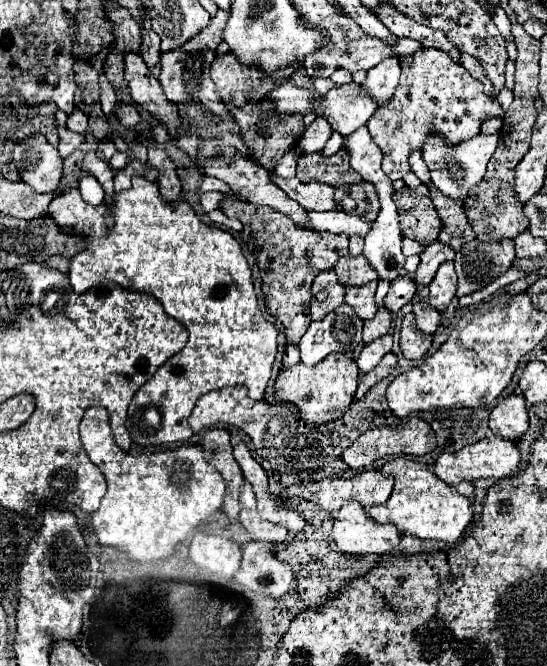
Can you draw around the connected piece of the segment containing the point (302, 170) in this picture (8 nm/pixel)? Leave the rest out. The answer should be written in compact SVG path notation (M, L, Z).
M338 150L330 158L324 158L320 152L302 154L298 160L296 176L304 182L318 180L324 184L334 184L336 188L342 184L360 184L362 182L360 172L352 170L352 166L348 164L348 154L342 150Z

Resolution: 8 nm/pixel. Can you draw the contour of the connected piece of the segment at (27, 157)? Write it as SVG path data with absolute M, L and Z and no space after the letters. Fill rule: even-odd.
M42 134L22 140L14 148L14 164L22 180L36 192L54 192L62 176L62 158Z

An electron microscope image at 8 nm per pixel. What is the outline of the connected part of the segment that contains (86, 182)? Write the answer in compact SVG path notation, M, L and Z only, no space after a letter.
M84 176L78 184L78 190L82 194L82 200L86 204L92 204L92 206L100 206L102 200L104 200L104 192L102 192L102 186L94 180L94 176Z

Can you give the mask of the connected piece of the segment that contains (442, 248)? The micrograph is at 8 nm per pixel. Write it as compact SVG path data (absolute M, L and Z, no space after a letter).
M438 240L428 244L424 248L424 252L420 254L420 264L418 264L418 270L414 272L416 286L426 288L432 282L432 278L434 278L436 270L440 268L440 264L444 264L448 260L454 260L452 248L448 248L446 244L440 244Z

